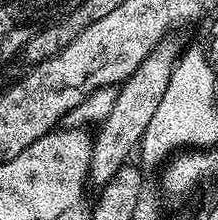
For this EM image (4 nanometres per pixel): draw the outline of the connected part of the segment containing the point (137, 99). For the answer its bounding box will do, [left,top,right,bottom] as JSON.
[90,41,176,189]

